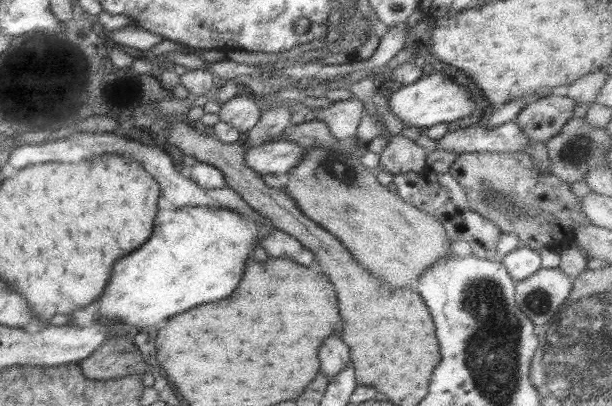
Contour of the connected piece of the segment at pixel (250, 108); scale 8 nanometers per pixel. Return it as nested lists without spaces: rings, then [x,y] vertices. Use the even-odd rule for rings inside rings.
[[[235,94],[227,102],[220,104],[217,115],[219,121],[229,123],[239,134],[251,129],[260,118],[260,109],[253,99],[243,94]]]

